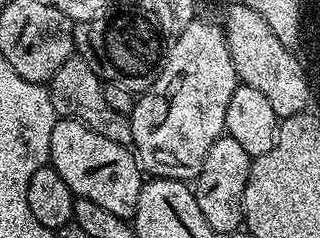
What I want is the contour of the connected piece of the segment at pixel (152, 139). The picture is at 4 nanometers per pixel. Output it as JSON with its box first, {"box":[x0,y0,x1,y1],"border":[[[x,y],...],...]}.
{"box":[129,18,240,182],"border":[[[196,18],[173,40],[174,45],[165,49],[164,63],[158,69],[158,77],[137,97],[134,111],[129,113],[134,139],[132,151],[147,177],[193,182],[198,179],[200,166],[204,166],[204,154],[208,154],[208,146],[212,146],[212,142],[225,133],[224,114],[228,98],[238,89],[240,81],[221,23],[213,24],[210,20]]]}

